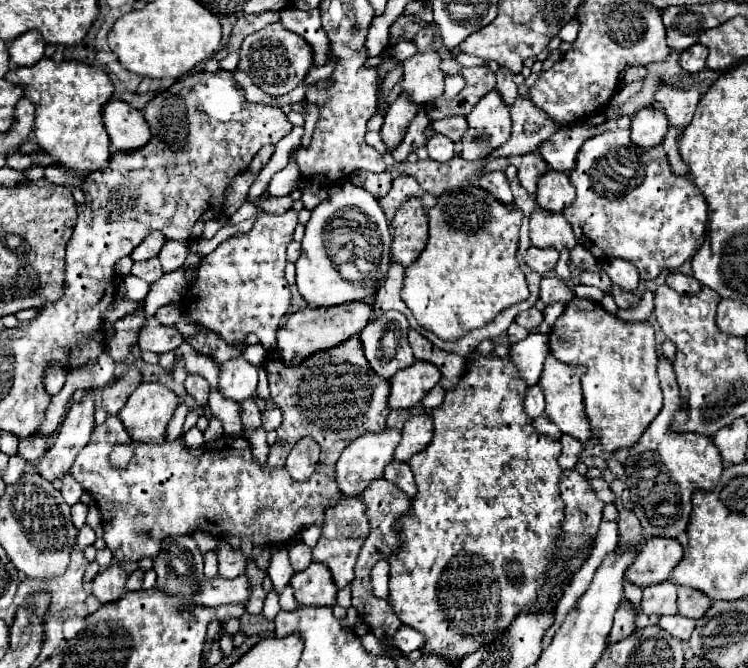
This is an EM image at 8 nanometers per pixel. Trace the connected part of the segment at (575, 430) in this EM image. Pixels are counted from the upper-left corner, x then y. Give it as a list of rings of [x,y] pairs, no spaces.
[[[549,354],[549,356],[545,358],[545,370],[543,370],[543,376],[541,376],[539,386],[543,388],[543,392],[545,392],[545,400],[547,400],[547,408],[545,408],[545,412],[551,416],[551,420],[559,426],[559,430],[561,430],[563,434],[569,434],[569,436],[577,438],[579,442],[583,442],[583,448],[585,448],[585,442],[591,438],[591,426],[589,426],[587,416],[585,416],[583,392],[581,392],[581,376],[583,376],[583,368],[579,368],[579,366],[569,366],[569,364],[565,364],[565,362],[557,360],[553,354]]]

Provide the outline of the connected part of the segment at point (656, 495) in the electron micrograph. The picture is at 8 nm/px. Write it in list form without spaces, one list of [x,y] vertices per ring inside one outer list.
[[[659,358],[657,374],[661,380],[665,404],[659,416],[645,430],[643,438],[639,438],[639,442],[631,448],[631,456],[625,464],[625,476],[631,490],[633,512],[637,514],[645,534],[677,538],[677,534],[681,534],[689,522],[691,494],[695,490],[711,492],[717,486],[723,470],[723,460],[712,438],[669,432],[669,422],[675,410],[679,410],[679,386],[671,360]]]

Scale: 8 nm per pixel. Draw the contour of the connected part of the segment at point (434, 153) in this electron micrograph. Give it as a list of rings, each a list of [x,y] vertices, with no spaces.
[[[433,134],[429,138],[427,150],[429,150],[429,158],[441,164],[449,162],[455,156],[455,144],[449,138],[443,138],[441,134]]]

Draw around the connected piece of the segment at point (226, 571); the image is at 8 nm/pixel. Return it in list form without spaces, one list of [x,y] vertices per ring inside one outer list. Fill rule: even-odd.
[[[223,544],[215,550],[219,556],[219,576],[237,578],[247,570],[247,556],[241,550],[233,550],[229,544]]]

